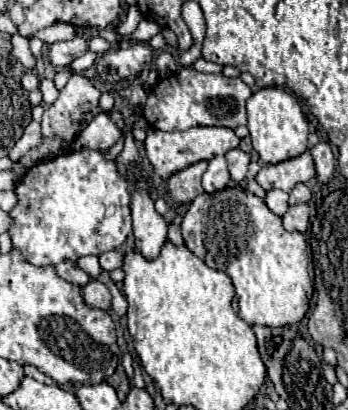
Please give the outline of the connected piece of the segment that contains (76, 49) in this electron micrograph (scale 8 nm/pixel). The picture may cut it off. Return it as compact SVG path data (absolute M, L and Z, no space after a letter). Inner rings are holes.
M74 37L70 41L56 41L52 45L48 45L46 49L46 59L50 65L54 67L66 67L72 59L84 55L88 51L88 43L82 37Z

